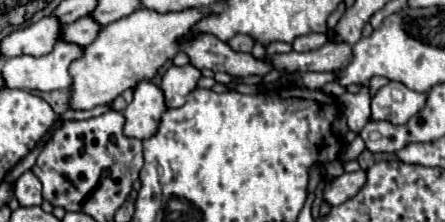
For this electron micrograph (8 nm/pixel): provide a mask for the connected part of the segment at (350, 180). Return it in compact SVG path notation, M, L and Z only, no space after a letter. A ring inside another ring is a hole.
M358 170L352 174L342 174L324 186L322 202L326 202L328 206L338 206L338 204L346 202L348 198L352 198L364 186L364 182L366 182L364 170Z

